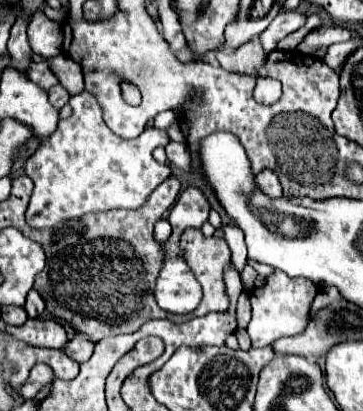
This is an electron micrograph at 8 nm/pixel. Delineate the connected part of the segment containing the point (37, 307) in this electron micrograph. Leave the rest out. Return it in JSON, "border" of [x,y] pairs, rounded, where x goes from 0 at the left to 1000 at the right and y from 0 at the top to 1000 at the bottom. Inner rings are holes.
{"border":[[[85,706],[85,710],[74,715],[74,735],[69,735],[69,759],[74,759],[74,769],[80,769],[80,774],[102,774],[102,769],[118,764],[118,754],[124,754],[118,725],[113,725],[96,706]]]}

